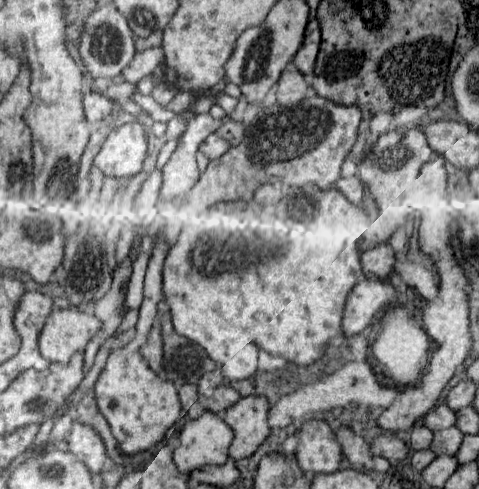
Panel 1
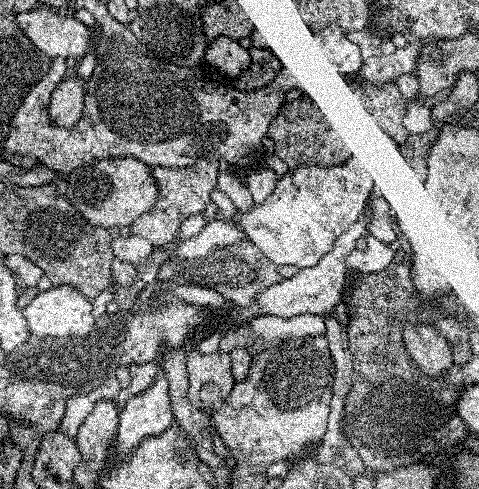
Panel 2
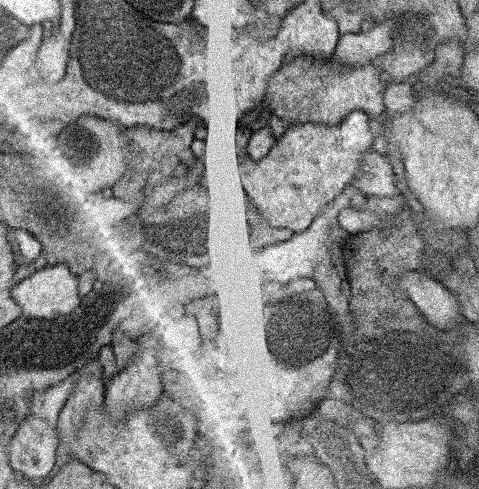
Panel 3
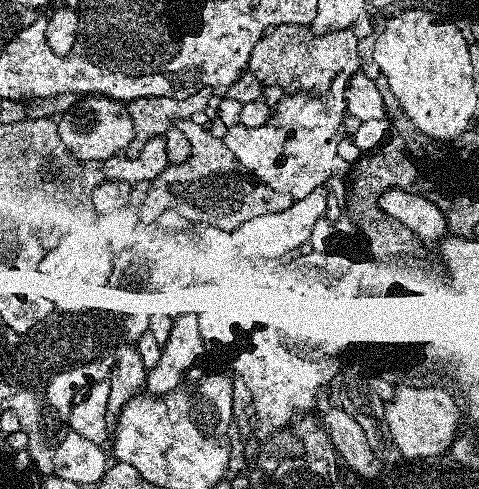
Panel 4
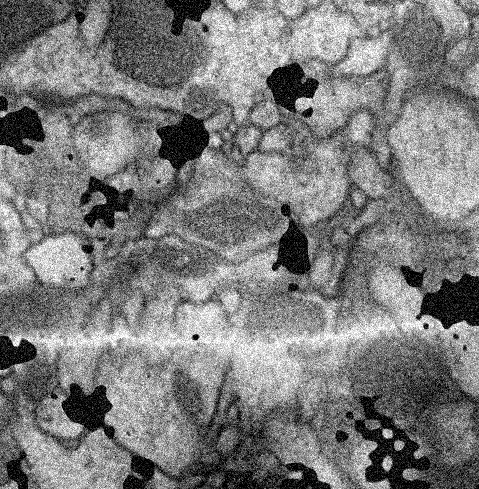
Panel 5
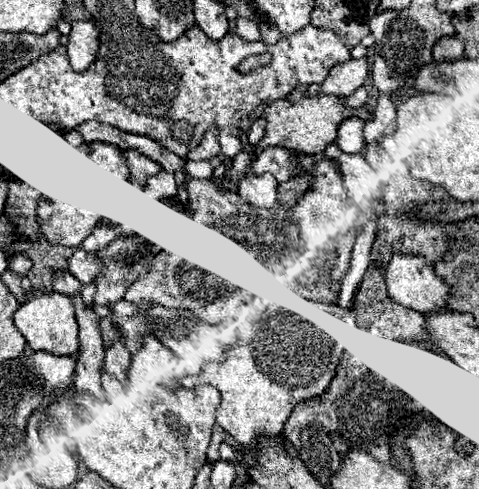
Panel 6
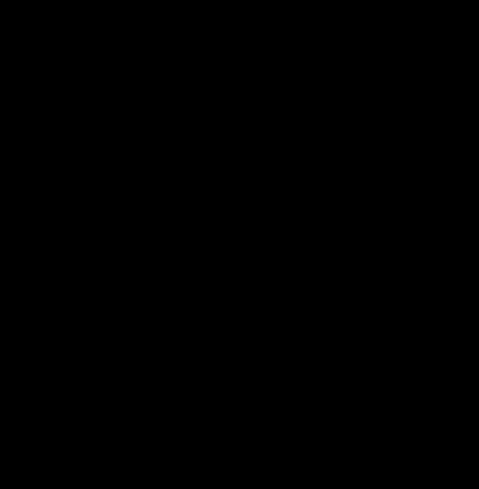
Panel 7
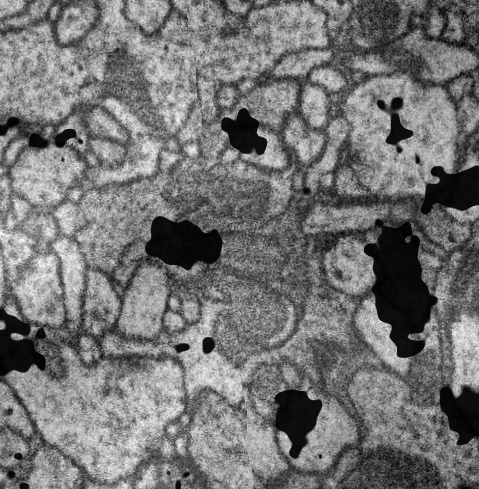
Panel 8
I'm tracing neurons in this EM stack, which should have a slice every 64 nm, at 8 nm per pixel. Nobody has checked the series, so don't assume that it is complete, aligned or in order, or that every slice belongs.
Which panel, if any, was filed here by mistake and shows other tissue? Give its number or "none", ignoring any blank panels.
1

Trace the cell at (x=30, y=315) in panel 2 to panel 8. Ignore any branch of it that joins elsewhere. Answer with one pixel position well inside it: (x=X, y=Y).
(x=40, y=292)

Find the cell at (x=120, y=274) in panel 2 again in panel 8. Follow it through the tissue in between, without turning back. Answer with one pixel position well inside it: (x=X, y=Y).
(x=69, y=216)

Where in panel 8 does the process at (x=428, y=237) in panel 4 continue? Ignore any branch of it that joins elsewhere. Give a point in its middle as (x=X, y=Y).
(x=350, y=268)

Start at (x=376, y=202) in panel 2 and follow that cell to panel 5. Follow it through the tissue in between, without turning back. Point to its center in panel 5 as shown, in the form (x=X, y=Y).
(x=364, y=171)

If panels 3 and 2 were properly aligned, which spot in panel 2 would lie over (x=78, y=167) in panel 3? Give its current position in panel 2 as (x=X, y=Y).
(x=89, y=207)

